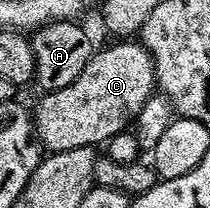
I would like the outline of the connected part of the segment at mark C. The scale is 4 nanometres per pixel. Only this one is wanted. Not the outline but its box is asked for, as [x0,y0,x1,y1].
[33,42,155,153]

